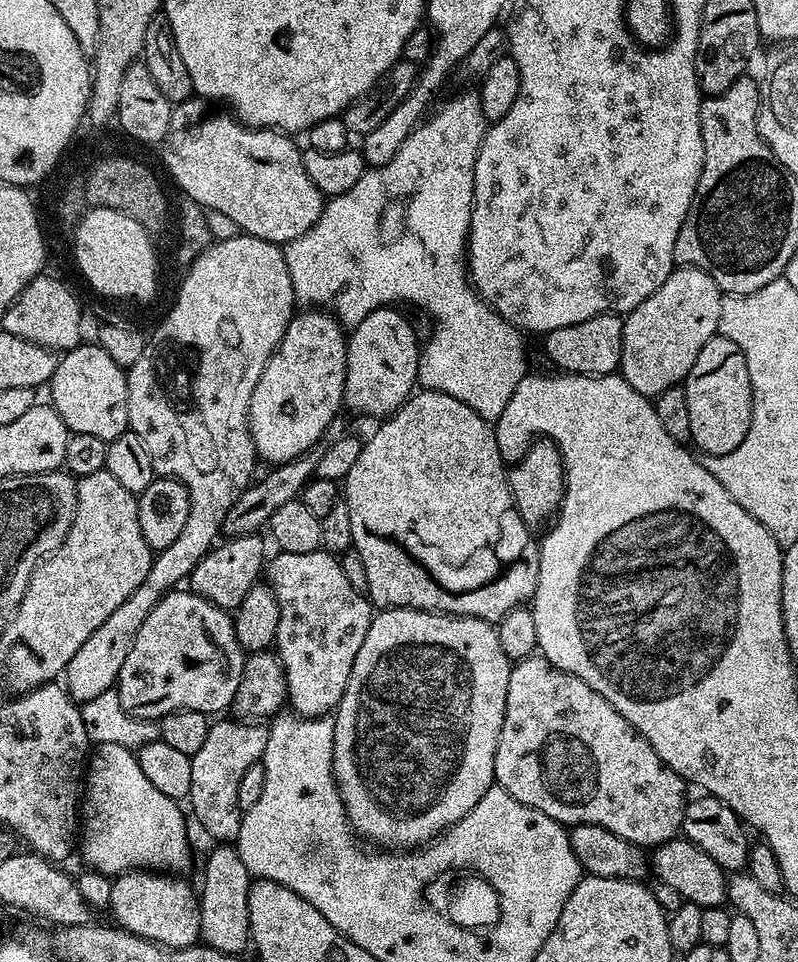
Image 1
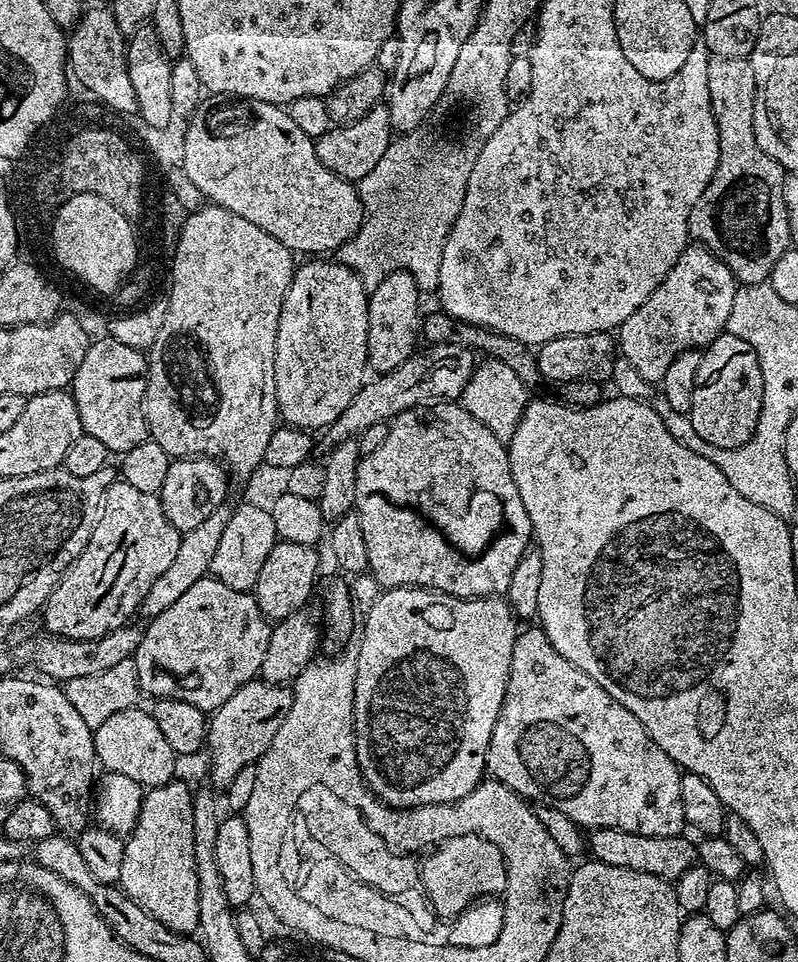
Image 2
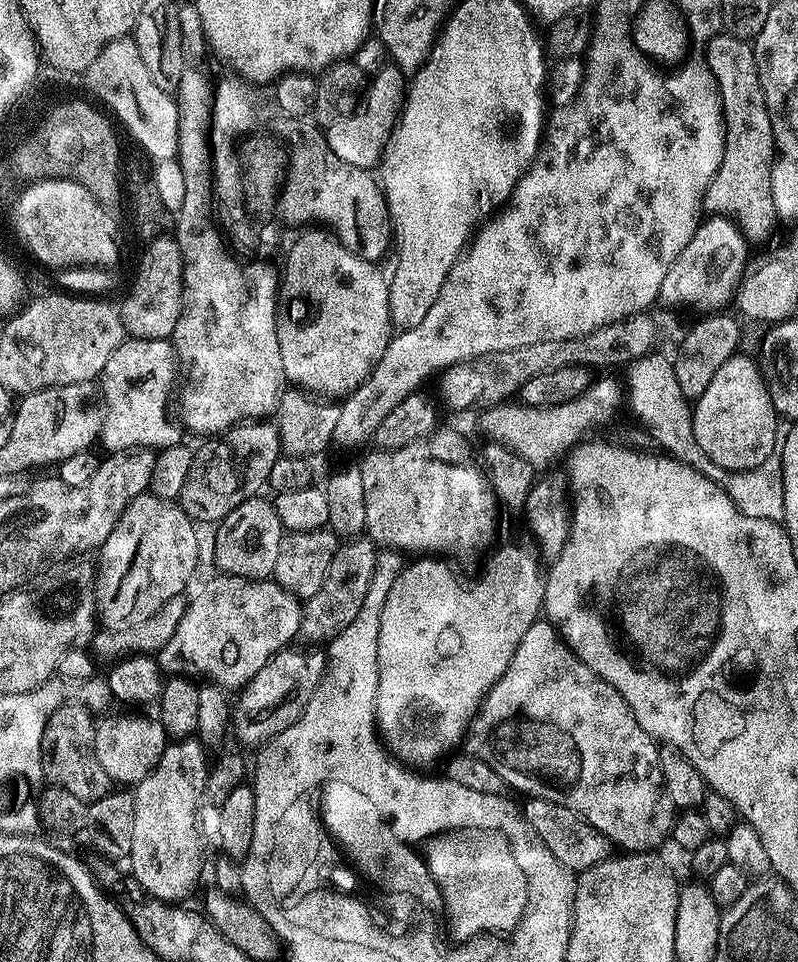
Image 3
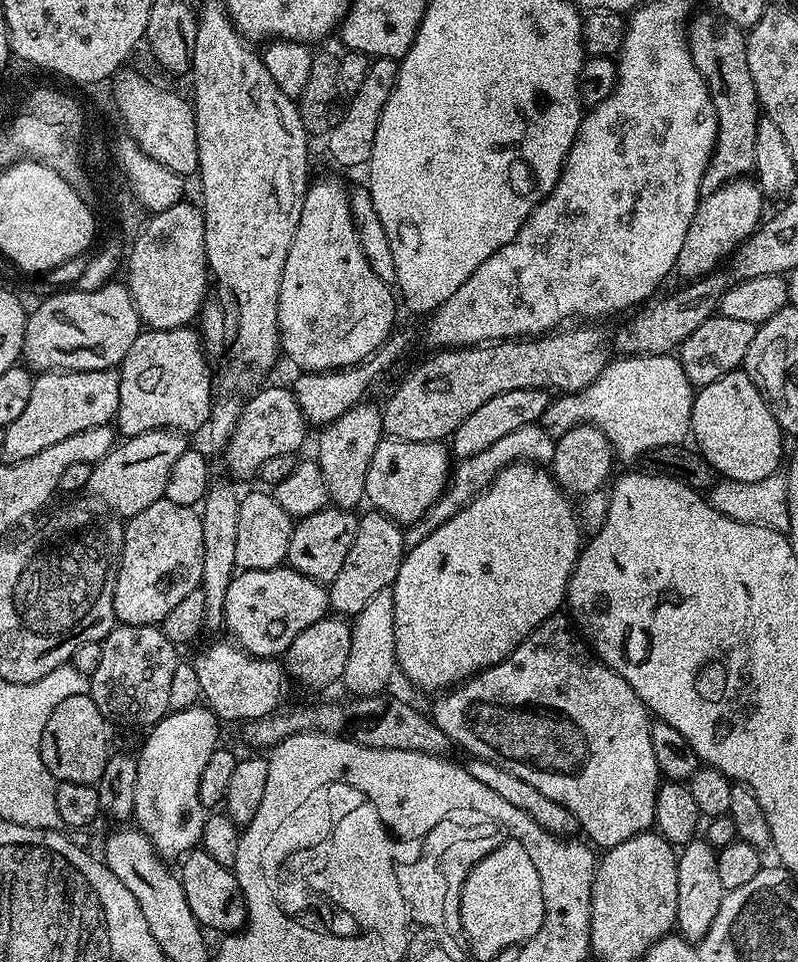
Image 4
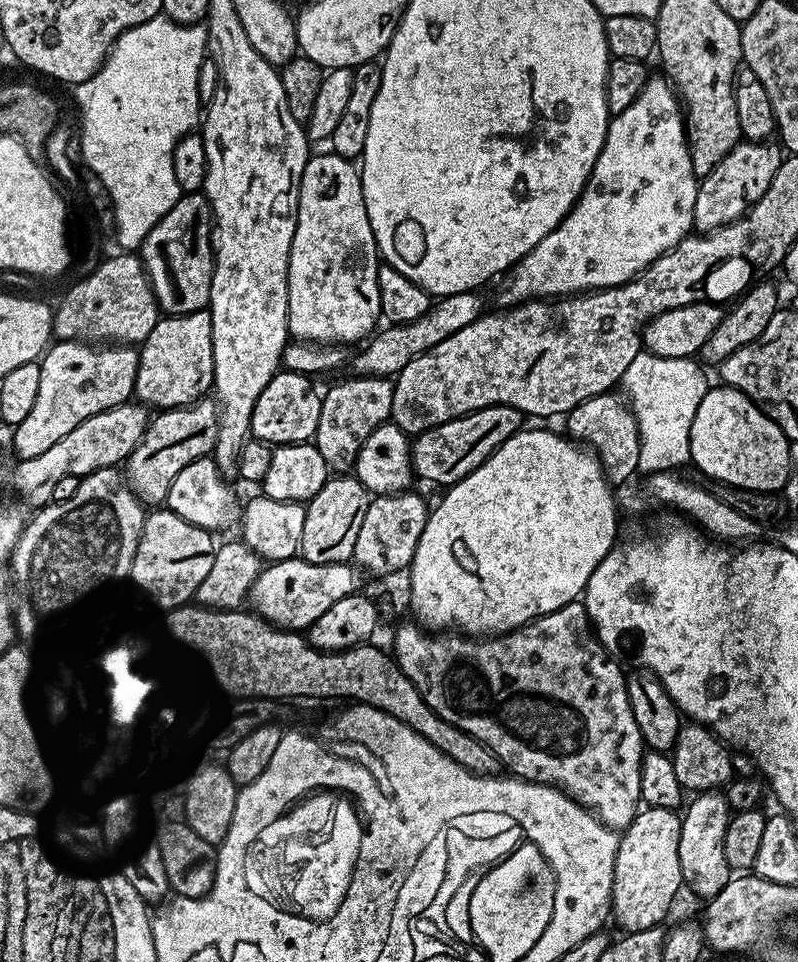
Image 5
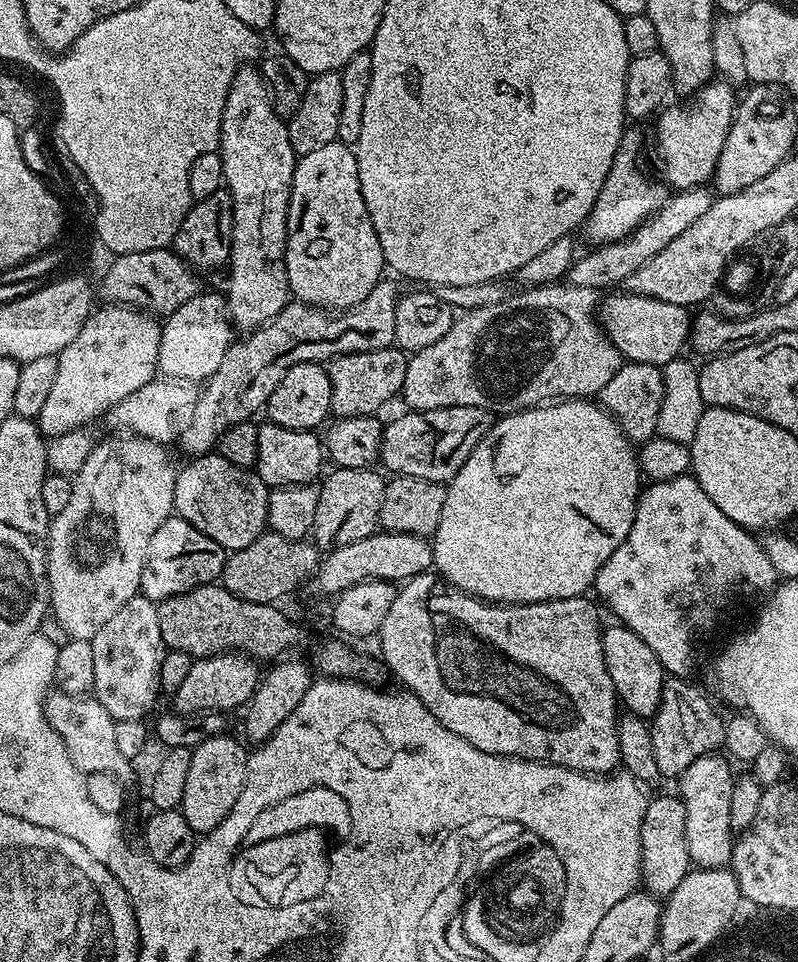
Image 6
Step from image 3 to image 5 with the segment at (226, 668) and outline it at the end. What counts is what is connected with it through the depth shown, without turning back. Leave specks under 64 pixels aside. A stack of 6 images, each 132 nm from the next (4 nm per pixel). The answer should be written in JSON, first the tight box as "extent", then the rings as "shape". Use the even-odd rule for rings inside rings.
{"extent":[250,558,359,630],"shape":[[[303,558],[277,560],[261,567],[258,578],[252,583],[250,604],[257,616],[285,630],[308,630],[338,598],[359,593],[359,567],[347,564],[315,564]]]}

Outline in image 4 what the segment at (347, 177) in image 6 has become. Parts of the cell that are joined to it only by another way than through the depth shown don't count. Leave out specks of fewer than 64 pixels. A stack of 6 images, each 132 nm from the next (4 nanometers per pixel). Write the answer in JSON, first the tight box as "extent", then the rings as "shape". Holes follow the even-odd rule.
{"extent":[278,180,398,372],"shape":[[[336,180],[309,183],[308,193],[302,202],[302,218],[298,218],[298,230],[294,230],[294,242],[290,242],[290,254],[286,254],[278,294],[283,355],[289,356],[297,364],[297,369],[306,372],[331,372],[334,368],[360,364],[373,356],[397,327],[396,304],[398,308],[393,289],[385,280],[378,278],[374,270],[370,270],[370,262],[366,262],[366,254],[362,254],[356,224],[352,221],[349,189],[344,189]]]}

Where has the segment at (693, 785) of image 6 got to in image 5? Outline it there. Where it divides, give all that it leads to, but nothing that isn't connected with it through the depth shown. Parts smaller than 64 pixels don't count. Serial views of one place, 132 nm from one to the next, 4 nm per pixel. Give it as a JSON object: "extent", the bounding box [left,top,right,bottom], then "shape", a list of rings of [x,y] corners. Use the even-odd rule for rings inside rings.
{"extent":[678,790,734,896],"shape":[[[713,790],[693,795],[680,816],[678,863],[682,865],[683,887],[687,891],[689,888],[696,896],[717,896],[728,885],[728,881],[733,879],[734,870],[726,862],[726,850],[722,847],[729,815],[723,791]]]}

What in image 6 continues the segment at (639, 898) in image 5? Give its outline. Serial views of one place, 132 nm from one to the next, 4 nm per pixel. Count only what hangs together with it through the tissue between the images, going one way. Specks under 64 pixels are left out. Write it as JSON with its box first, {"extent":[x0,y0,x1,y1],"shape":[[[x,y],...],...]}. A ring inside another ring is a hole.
{"extent":[640,795,689,898],"shape":[[[679,795],[652,796],[640,831],[640,874],[642,884],[651,895],[667,898],[689,874],[686,846],[686,806]]]}

